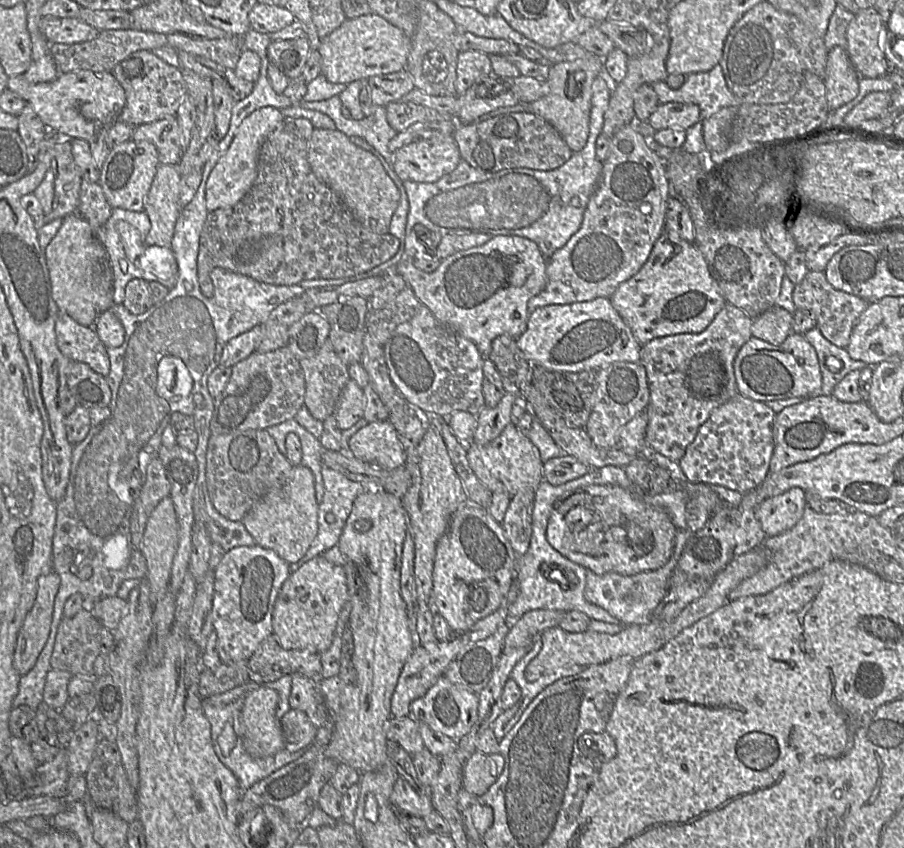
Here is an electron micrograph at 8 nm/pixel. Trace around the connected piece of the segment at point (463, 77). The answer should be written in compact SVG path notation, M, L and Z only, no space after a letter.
M460 51L458 54L456 82L456 95L466 93L474 84L490 77L492 65L490 56L479 51Z

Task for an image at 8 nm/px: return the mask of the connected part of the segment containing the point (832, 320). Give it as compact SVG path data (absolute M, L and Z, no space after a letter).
M809 271L804 279L795 285L792 298L797 309L804 309L815 315L816 327L822 335L840 348L848 346L855 323L869 305L860 297L835 289L821 271Z

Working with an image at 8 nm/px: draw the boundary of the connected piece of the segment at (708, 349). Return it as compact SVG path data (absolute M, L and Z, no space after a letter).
M726 303L704 331L659 337L642 346L640 363L646 370L650 391L645 435L645 445L650 451L678 462L713 410L738 394L734 360L740 348L752 337L752 322L753 319L743 310Z

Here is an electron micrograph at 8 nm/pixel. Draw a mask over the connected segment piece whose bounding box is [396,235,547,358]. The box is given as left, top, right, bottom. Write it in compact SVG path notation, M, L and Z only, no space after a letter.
M495 236L480 246L452 254L430 273L416 268L413 261L412 257L402 257L396 266L396 272L437 320L472 341L485 358L488 357L492 341L496 337L507 335L517 339L525 332L530 314L528 301L538 295L547 283L547 259L535 242L520 236Z

